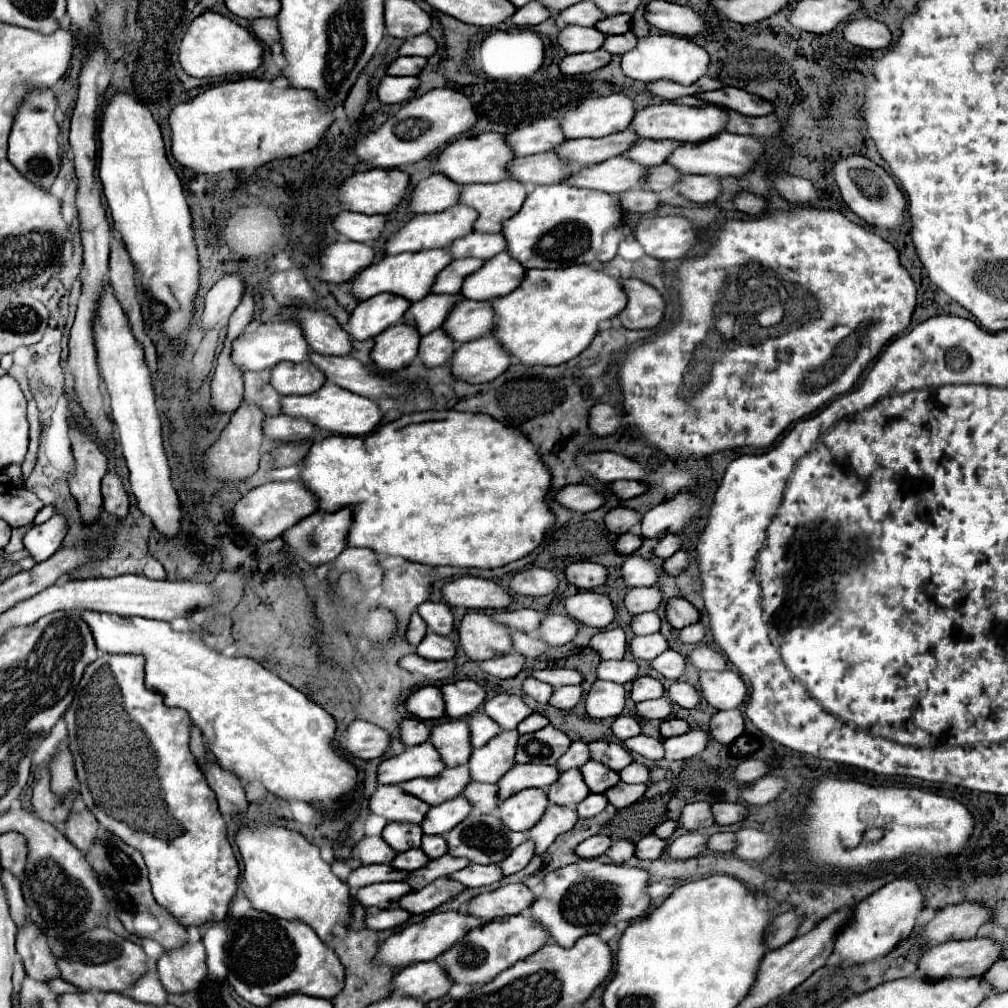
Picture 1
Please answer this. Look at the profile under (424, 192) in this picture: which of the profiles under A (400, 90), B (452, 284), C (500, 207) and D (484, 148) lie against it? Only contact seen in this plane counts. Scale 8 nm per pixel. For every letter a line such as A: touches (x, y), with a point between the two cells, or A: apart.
A: apart
B: apart
C: touches (459, 194)
D: touches (448, 178)

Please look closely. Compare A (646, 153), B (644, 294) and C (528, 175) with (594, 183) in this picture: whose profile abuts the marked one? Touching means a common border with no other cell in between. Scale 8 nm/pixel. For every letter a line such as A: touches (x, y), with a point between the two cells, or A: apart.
A: touches (634, 161)
B: apart
C: touches (569, 175)

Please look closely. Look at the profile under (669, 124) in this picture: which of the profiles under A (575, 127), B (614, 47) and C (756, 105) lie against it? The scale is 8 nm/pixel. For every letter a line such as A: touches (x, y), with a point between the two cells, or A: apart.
A: touches (631, 119)
B: apart
C: touches (716, 105)

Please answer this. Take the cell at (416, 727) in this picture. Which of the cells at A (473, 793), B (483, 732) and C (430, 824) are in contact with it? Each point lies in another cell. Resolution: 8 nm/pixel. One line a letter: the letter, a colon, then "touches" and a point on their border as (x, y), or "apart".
A: apart
B: apart
C: apart

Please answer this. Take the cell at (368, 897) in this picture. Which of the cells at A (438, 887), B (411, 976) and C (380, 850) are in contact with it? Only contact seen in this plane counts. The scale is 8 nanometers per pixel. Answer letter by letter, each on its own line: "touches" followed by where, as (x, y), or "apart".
A: touches (402, 897)
B: apart
C: apart

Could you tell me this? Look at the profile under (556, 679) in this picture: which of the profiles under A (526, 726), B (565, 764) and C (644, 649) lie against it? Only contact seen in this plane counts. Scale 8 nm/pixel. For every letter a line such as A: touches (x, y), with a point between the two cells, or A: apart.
A: apart
B: apart
C: apart

